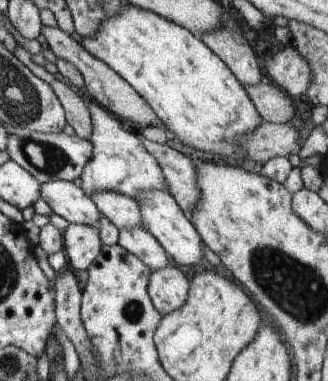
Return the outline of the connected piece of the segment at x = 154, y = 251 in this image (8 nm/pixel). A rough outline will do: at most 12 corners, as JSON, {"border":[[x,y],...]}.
{"border":[[144,226],[120,229],[119,244],[151,271],[171,263]]}

